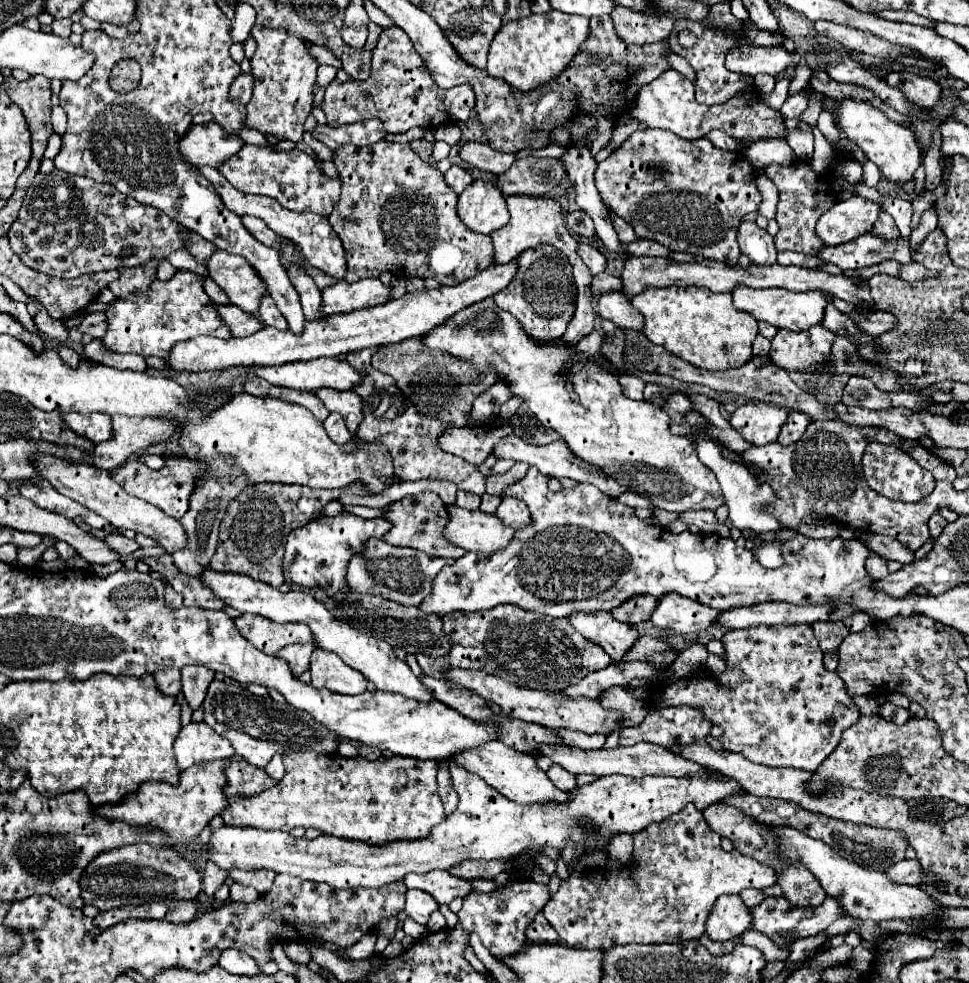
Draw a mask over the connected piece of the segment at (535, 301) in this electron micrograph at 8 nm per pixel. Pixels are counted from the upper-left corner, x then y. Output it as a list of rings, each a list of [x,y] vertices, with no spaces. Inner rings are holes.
[[[537,246],[517,256],[517,274],[509,286],[497,292],[493,298],[499,308],[511,312],[529,336],[537,340],[555,340],[565,334],[565,328],[575,312],[575,284],[573,266],[555,246]]]

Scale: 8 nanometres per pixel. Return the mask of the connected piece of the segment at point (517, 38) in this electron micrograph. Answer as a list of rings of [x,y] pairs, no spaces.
[[[547,12],[531,14],[517,22],[507,22],[491,42],[487,72],[493,78],[505,80],[519,92],[529,92],[559,78],[567,64],[577,56],[581,44],[587,40],[589,20],[585,16]]]

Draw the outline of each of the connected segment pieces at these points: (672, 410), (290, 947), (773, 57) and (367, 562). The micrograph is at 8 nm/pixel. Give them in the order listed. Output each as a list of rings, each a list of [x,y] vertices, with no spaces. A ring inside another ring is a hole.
[[[671,394],[665,404],[661,406],[669,418],[671,418],[671,432],[675,436],[685,436],[687,432],[687,424],[683,424],[683,412],[689,412],[691,410],[691,402],[685,394]]]
[[[283,942],[283,952],[289,956],[289,960],[299,964],[307,964],[311,960],[305,942]]]
[[[743,46],[743,48],[733,48],[733,52],[727,54],[725,68],[731,72],[739,74],[769,74],[769,76],[779,76],[785,72],[791,62],[793,62],[793,52],[785,50],[783,46]]]
[[[371,538],[365,542],[365,548],[349,560],[347,586],[357,594],[379,594],[403,606],[419,606],[421,600],[431,592],[431,582],[437,572],[451,562],[453,560],[427,556],[415,548],[391,546],[379,538]]]

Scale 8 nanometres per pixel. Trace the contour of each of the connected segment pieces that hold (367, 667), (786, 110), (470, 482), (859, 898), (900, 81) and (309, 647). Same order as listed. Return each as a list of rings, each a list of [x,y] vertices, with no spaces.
[[[209,566],[203,568],[203,572],[201,572],[201,584],[205,588],[209,588],[227,606],[231,606],[239,612],[259,614],[259,616],[265,616],[265,618],[275,620],[275,622],[303,622],[303,624],[307,624],[311,628],[311,634],[315,636],[315,642],[319,644],[319,648],[325,648],[329,652],[339,654],[347,666],[365,674],[365,678],[369,682],[373,682],[383,692],[399,692],[405,698],[413,698],[413,700],[421,700],[421,702],[435,700],[433,692],[429,692],[417,676],[413,676],[411,668],[393,654],[393,648],[387,642],[375,640],[375,638],[351,628],[349,624],[341,624],[339,620],[335,620],[329,614],[329,610],[325,608],[323,602],[315,600],[307,592],[291,590],[291,592],[283,594],[281,590],[271,588],[269,584],[257,582],[249,576],[235,574],[235,572],[217,572]]]
[[[797,92],[797,94],[789,96],[787,102],[781,106],[781,114],[783,114],[785,118],[799,118],[799,114],[801,114],[805,108],[807,108],[807,100],[803,100],[803,96],[799,96],[799,92]]]
[[[365,348],[355,350],[347,354],[347,362],[363,376],[363,382],[357,384],[353,390],[363,398],[363,422],[357,430],[357,436],[365,442],[381,442],[387,446],[391,458],[395,476],[401,480],[423,480],[423,478],[435,478],[435,480],[451,480],[457,484],[459,490],[471,490],[473,494],[485,492],[485,476],[473,466],[467,464],[459,456],[451,456],[443,452],[435,444],[435,436],[443,432],[443,428],[449,428],[447,424],[441,424],[441,420],[431,420],[427,416],[419,416],[415,412],[415,406],[405,398],[399,396],[395,382],[391,376],[377,372],[371,366],[371,356],[377,352],[377,348]]]
[[[775,828],[775,832],[781,842],[781,846],[779,846],[781,852],[789,860],[795,860],[795,858],[803,860],[803,864],[819,878],[823,890],[829,896],[835,896],[849,916],[855,916],[861,920],[875,920],[875,922],[895,920],[895,918],[901,918],[907,922],[913,922],[913,920],[917,922],[917,920],[937,916],[939,904],[933,904],[933,900],[925,892],[921,892],[919,886],[897,884],[885,872],[865,870],[859,864],[841,858],[837,852],[833,852],[821,840],[809,838],[807,834],[799,832],[795,828]]]
[[[889,72],[885,76],[885,82],[893,88],[899,88],[909,102],[925,108],[937,106],[941,96],[941,86],[929,76],[921,76],[913,72]]]
[[[313,642],[307,644],[289,644],[285,648],[281,648],[277,652],[279,658],[285,658],[289,662],[291,672],[295,672],[295,676],[301,676],[307,668],[309,668],[309,656],[315,650]]]

